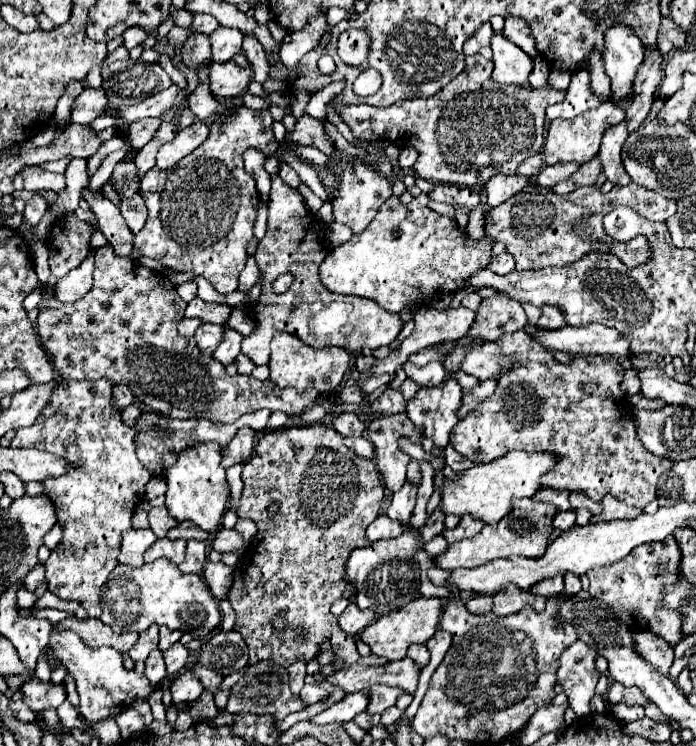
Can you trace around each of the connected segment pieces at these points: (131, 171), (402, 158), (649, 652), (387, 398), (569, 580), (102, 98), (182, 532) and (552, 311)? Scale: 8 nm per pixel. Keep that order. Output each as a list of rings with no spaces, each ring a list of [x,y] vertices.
[[[129,162],[129,164],[117,164],[115,166],[115,172],[111,176],[115,188],[123,194],[123,198],[127,196],[133,196],[139,188],[137,184],[137,170],[135,170],[135,164]]]
[[[403,148],[397,162],[399,162],[401,168],[411,168],[411,166],[415,164],[415,160],[417,160],[417,150],[413,150],[413,148]]]
[[[635,632],[633,634],[633,646],[645,660],[649,660],[663,676],[669,676],[669,668],[673,664],[673,648],[655,636],[653,632]]]
[[[387,388],[371,406],[375,412],[381,412],[385,416],[389,414],[397,414],[397,412],[405,412],[405,400],[401,396],[401,392],[393,390],[393,388]]]
[[[567,572],[567,574],[565,574],[565,592],[571,596],[571,594],[577,594],[579,590],[581,590],[581,580],[579,580],[579,576]]]
[[[85,88],[73,104],[71,122],[77,124],[91,124],[97,116],[103,114],[103,108],[107,106],[107,96],[101,88]]]
[[[177,524],[173,526],[169,532],[167,532],[167,538],[171,540],[177,540],[177,538],[185,538],[185,540],[207,540],[209,534],[207,532],[201,532],[201,528],[197,528],[195,524]]]
[[[543,304],[541,306],[541,318],[537,322],[539,328],[549,328],[549,330],[557,330],[565,326],[565,318],[561,316],[561,310],[557,306],[551,304]]]

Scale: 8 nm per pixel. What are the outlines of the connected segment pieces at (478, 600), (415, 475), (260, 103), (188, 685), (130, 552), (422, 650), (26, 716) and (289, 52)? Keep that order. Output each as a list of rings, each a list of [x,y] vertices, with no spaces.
[[[489,594],[471,596],[471,598],[467,598],[465,606],[467,606],[467,610],[469,610],[471,614],[487,614],[487,612],[491,612],[491,608],[493,608],[493,596],[489,596]]]
[[[415,458],[409,460],[409,466],[407,466],[407,480],[415,486],[421,484],[421,468],[419,468],[419,462]]]
[[[245,92],[243,106],[251,108],[251,110],[263,110],[263,108],[267,108],[267,102],[263,98],[259,98],[259,96],[253,96],[251,92]]]
[[[183,672],[179,676],[173,678],[171,682],[171,696],[175,704],[185,704],[185,702],[193,702],[203,694],[203,684],[191,674],[191,672]]]
[[[131,528],[125,536],[121,536],[121,554],[117,560],[121,564],[143,566],[143,554],[155,540],[157,538],[151,528]]]
[[[411,644],[407,656],[413,658],[415,662],[429,662],[429,650],[425,644]]]
[[[9,701],[9,708],[13,711],[16,718],[23,722],[34,722],[35,713],[22,701]]]
[[[313,16],[309,20],[309,26],[305,26],[303,30],[297,32],[287,32],[285,40],[281,42],[281,50],[279,50],[279,58],[281,62],[287,64],[287,68],[297,68],[299,60],[317,46],[319,38],[325,34],[327,30],[327,20],[325,16]]]

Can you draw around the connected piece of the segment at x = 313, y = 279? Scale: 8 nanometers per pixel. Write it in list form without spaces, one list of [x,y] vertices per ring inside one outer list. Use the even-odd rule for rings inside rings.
[[[279,174],[271,176],[273,186],[269,194],[269,220],[267,234],[259,242],[255,260],[263,270],[263,290],[259,300],[247,304],[247,312],[255,320],[253,334],[243,338],[241,352],[249,356],[255,364],[267,364],[270,359],[270,342],[275,332],[285,330],[295,334],[305,344],[313,348],[329,348],[339,346],[349,352],[359,352],[363,348],[379,348],[395,342],[403,324],[399,314],[391,314],[383,310],[377,302],[359,296],[343,296],[329,292],[319,280],[319,266],[327,252],[331,252],[331,244],[325,238],[325,226],[317,220],[313,212],[303,202],[303,196],[297,194],[295,188],[289,188]],[[291,272],[295,276],[293,286],[285,294],[275,294],[271,290],[271,282],[277,274]]]

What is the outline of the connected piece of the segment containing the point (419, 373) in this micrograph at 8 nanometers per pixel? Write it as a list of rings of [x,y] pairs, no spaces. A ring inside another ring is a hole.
[[[407,361],[403,364],[403,370],[405,370],[405,374],[407,374],[411,380],[415,380],[415,382],[421,384],[421,386],[435,386],[435,384],[443,382],[443,380],[449,376],[441,362],[429,362],[427,366],[417,368],[415,364]]]

